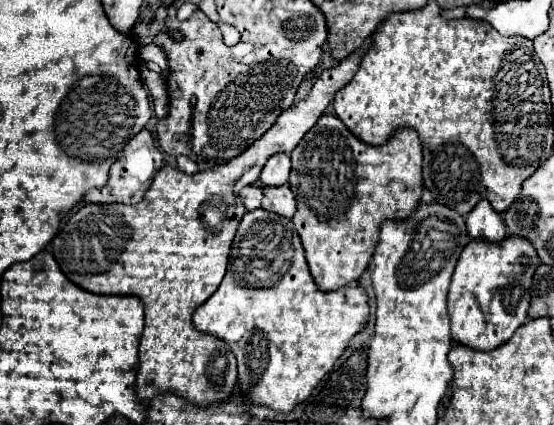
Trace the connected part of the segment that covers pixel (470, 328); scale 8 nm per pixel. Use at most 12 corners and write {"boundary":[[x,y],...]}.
{"boundary":[[522,237],[472,239],[448,291],[452,339],[480,351],[528,321]]}

